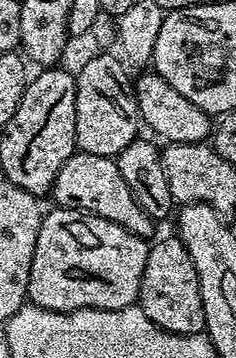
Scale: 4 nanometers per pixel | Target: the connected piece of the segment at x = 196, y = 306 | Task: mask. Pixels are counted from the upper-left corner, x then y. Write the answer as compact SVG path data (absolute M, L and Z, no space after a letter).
M175 235L158 241L147 250L145 275L141 275L137 302L139 308L145 311L145 315L149 315L154 325L170 333L204 332L205 311L201 307L201 287L197 283L197 267L193 267L189 251Z

